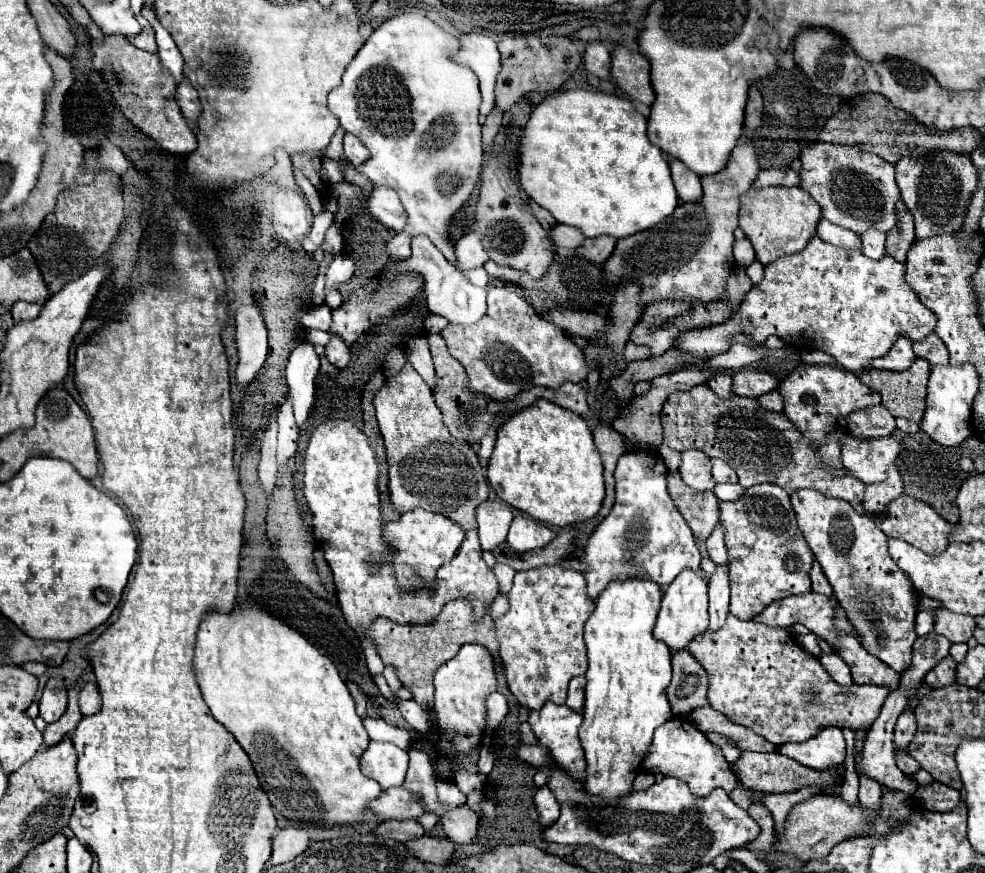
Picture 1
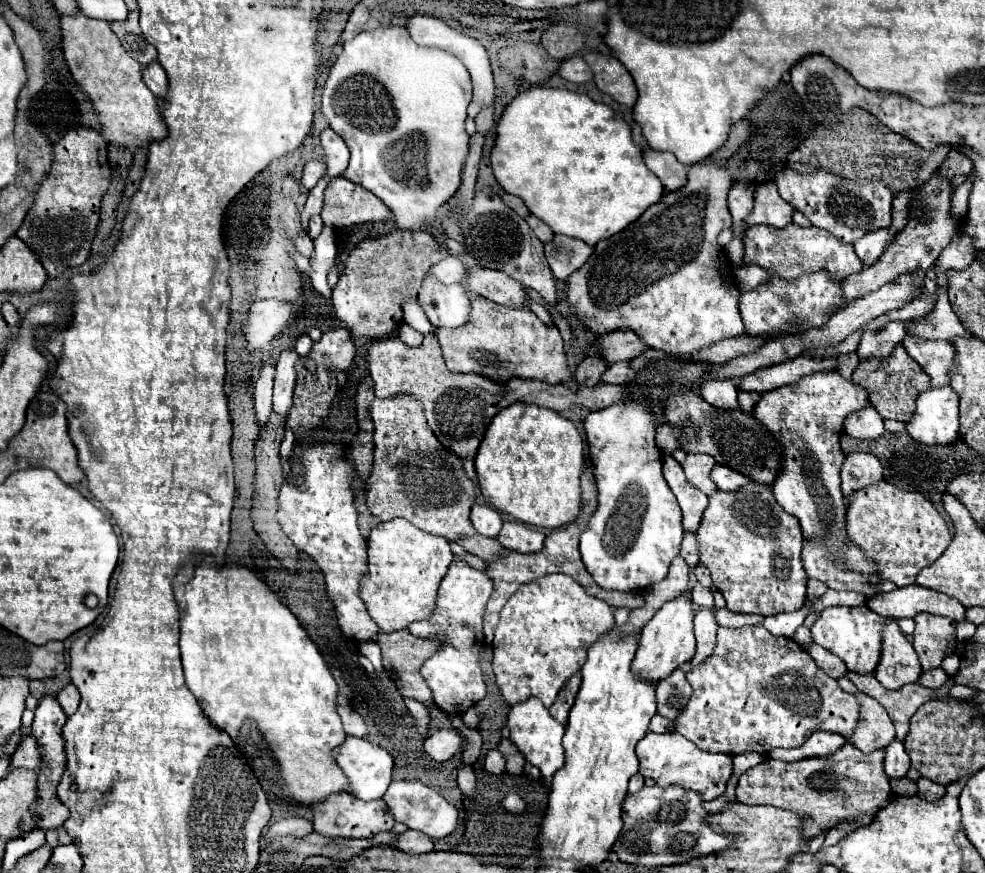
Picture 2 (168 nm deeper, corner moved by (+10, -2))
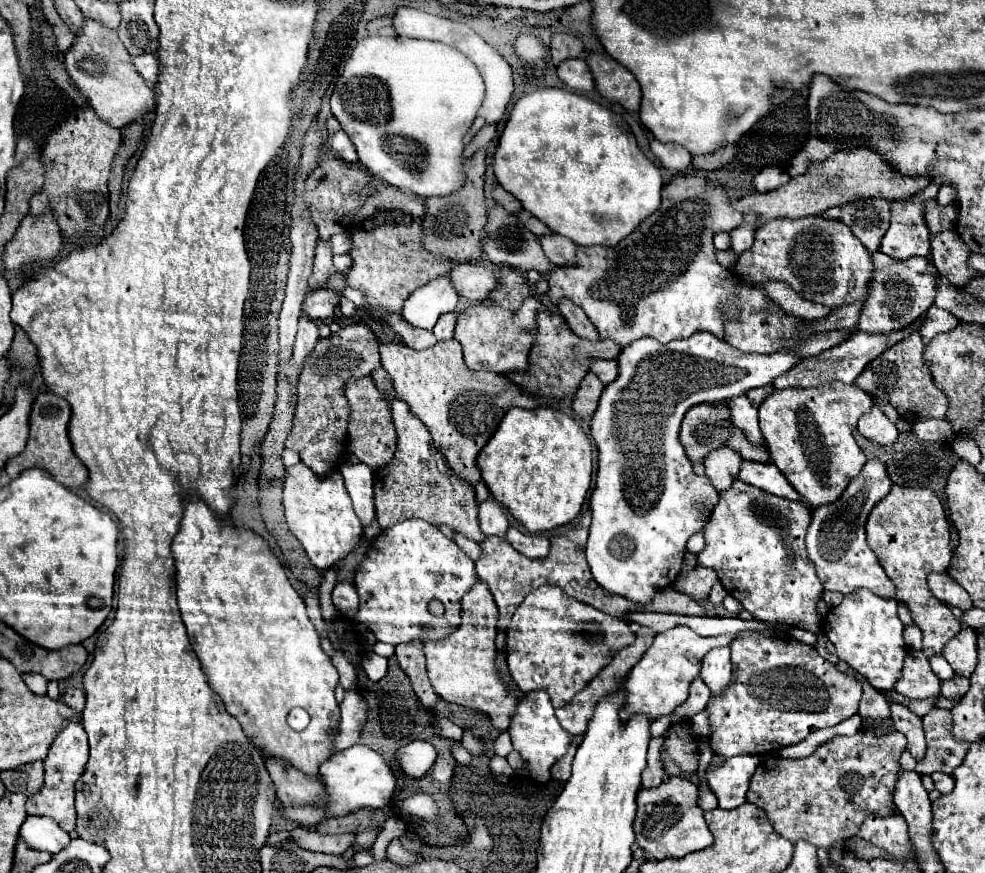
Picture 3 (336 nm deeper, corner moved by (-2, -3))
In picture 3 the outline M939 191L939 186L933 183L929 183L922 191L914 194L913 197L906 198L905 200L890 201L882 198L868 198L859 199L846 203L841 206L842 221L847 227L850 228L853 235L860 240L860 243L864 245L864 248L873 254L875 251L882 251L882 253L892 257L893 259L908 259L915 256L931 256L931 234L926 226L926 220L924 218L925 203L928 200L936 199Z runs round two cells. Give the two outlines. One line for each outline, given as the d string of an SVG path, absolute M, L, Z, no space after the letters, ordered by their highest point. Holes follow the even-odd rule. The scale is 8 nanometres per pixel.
M929 183L922 191L905 200L891 202L890 226L880 244L879 250L893 259L908 259L915 256L931 256L931 234L924 218L925 203L936 199L939 186Z
M882 198L859 199L841 206L842 221L873 254L878 251L890 226L891 201Z

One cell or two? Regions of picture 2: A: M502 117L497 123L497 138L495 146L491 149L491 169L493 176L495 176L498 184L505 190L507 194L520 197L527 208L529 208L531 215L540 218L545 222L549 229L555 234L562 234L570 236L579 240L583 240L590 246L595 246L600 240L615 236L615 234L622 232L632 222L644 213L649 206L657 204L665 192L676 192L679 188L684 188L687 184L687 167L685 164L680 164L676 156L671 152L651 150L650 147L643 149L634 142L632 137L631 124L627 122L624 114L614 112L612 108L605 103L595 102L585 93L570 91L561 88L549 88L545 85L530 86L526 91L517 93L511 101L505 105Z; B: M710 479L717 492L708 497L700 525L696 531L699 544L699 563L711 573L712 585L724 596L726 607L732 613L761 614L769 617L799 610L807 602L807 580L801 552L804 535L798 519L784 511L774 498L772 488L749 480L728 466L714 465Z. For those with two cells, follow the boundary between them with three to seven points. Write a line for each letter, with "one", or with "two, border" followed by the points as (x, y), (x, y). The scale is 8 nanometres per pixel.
A: two, border (643, 149), (642, 156), (645, 165), (660, 180), (666, 191)
B: two, border (750, 481), (735, 491), (717, 491)

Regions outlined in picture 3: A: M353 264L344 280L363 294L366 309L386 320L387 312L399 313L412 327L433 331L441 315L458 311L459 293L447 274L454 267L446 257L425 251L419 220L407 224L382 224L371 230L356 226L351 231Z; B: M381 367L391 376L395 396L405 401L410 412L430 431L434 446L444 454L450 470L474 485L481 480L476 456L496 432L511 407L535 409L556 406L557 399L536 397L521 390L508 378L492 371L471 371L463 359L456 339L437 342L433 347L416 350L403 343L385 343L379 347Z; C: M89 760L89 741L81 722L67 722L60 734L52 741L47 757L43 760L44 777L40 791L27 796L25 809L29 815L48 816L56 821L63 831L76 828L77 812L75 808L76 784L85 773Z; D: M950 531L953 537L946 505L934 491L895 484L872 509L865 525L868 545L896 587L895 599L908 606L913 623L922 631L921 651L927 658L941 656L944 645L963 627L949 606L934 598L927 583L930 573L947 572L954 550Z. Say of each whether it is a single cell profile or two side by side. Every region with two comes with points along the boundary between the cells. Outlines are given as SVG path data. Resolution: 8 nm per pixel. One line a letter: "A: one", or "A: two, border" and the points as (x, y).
A: two, border (446, 275), (440, 275), (418, 286), (403, 301), (400, 314)
B: one
C: one
D: one

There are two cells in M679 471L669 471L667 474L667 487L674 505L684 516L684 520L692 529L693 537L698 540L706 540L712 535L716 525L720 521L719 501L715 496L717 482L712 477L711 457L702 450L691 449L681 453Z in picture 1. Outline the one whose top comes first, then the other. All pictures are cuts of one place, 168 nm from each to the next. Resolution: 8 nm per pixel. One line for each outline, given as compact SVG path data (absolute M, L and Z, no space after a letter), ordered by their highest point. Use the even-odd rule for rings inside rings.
M691 449L681 453L679 474L690 489L697 492L715 491L717 482L712 477L711 457L702 450Z
M669 471L667 487L674 505L692 529L693 537L706 540L720 521L719 501L715 491L697 492L683 482L679 471Z

